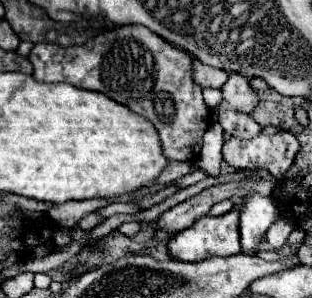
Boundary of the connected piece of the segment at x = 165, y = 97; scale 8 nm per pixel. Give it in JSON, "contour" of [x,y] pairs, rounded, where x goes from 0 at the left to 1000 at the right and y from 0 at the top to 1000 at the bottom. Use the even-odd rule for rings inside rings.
{"contour":[[[388,87],[330,107],[272,154],[202,161],[183,148],[112,148],[93,201],[119,275],[221,275],[247,295],[304,302],[471,396],[510,443],[522,517],[542,537],[619,537],[657,430],[676,416],[644,295],[612,262],[612,188],[465,87]]]}

